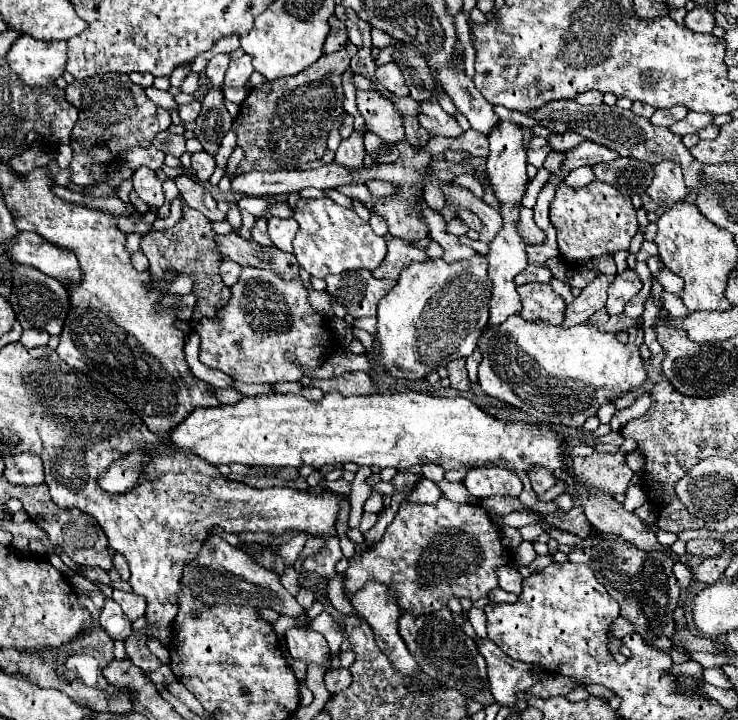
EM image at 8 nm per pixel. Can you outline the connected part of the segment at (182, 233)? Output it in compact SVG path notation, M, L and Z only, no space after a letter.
M182 198L180 202L182 202L182 218L178 220L178 224L164 232L144 234L140 240L140 250L150 260L150 274L154 280L162 280L166 272L174 272L178 276L184 274L194 280L192 292L196 294L196 306L190 320L190 324L194 326L202 318L214 318L218 310L224 308L224 304L228 304L232 292L220 278L218 268L222 258L220 258L220 252L216 252L216 232L212 230L212 224L200 212L196 212L194 208L188 208Z

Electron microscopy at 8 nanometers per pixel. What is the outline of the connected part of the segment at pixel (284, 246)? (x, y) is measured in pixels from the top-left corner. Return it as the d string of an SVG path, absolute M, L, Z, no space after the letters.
M270 218L268 220L268 236L270 240L284 252L292 252L292 240L298 232L298 224L294 218Z

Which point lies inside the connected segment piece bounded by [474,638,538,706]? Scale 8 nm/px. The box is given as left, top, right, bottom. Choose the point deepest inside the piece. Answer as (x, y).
(507, 676)

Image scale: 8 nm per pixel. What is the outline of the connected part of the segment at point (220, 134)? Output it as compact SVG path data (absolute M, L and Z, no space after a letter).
M212 88L204 96L202 110L200 110L200 116L196 118L196 128L194 128L196 140L212 156L216 156L222 138L226 136L226 132L232 126L232 118L228 114L228 110L224 108L222 98L224 98L224 94L216 88Z

